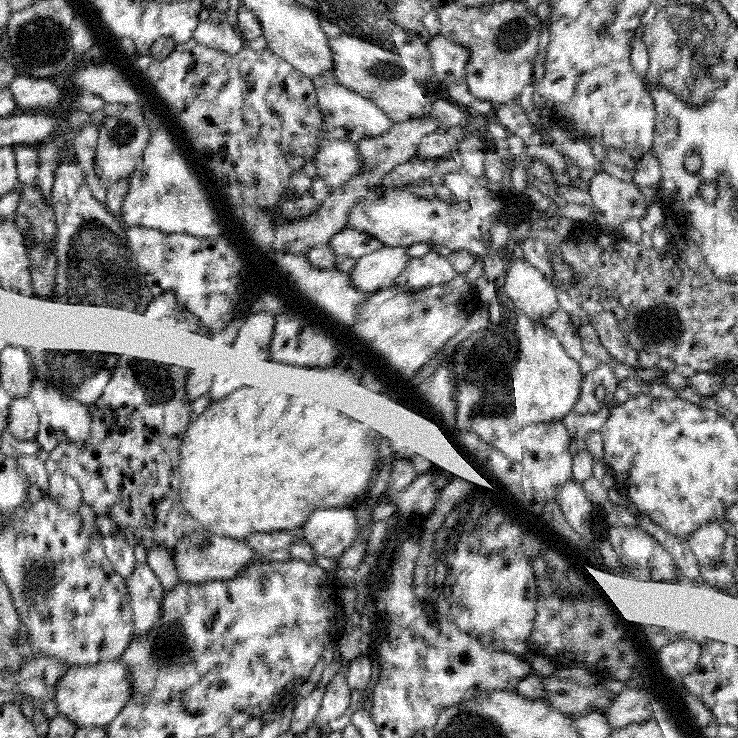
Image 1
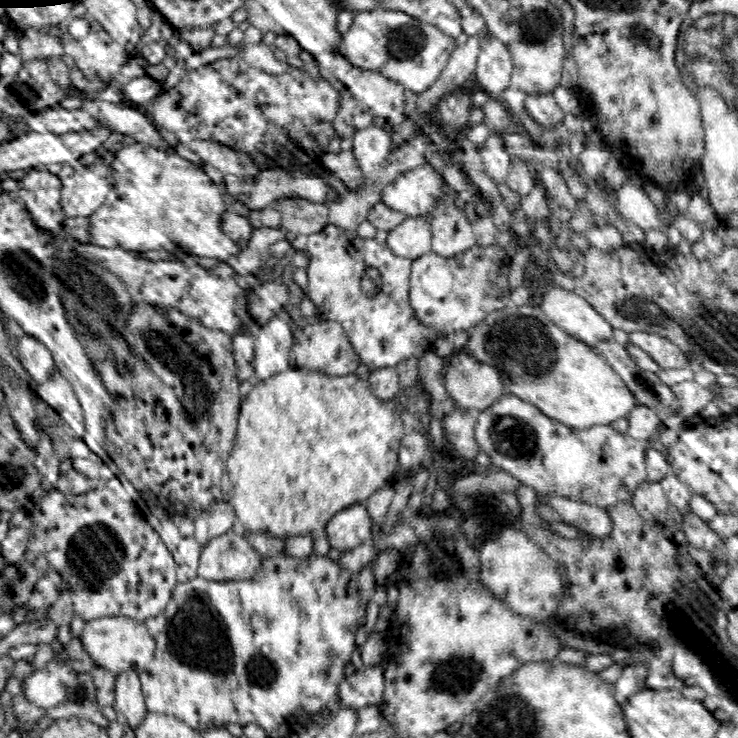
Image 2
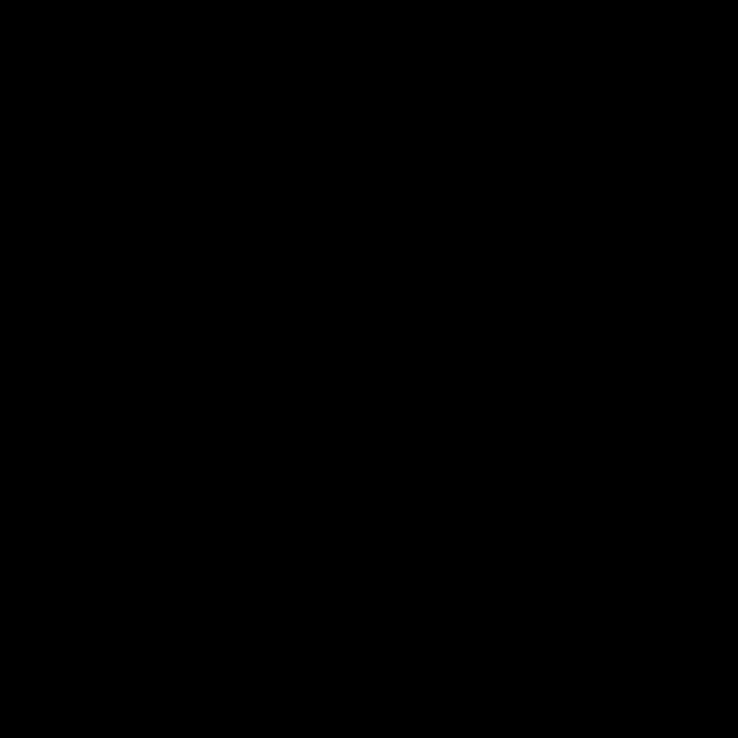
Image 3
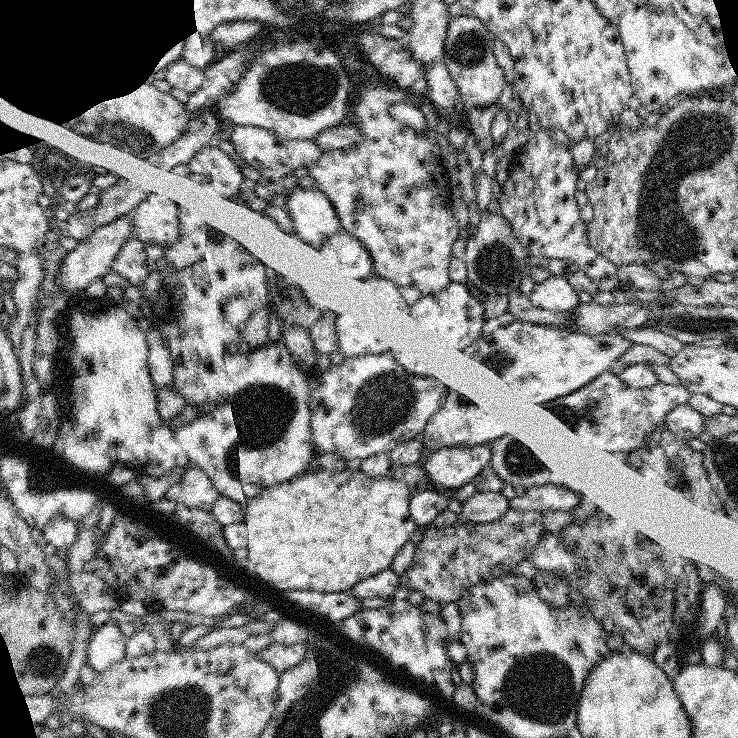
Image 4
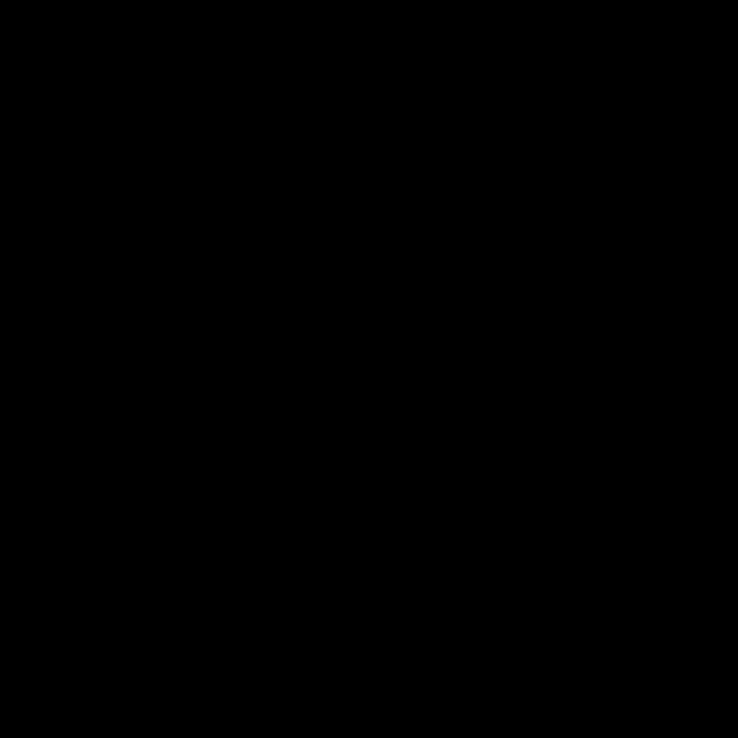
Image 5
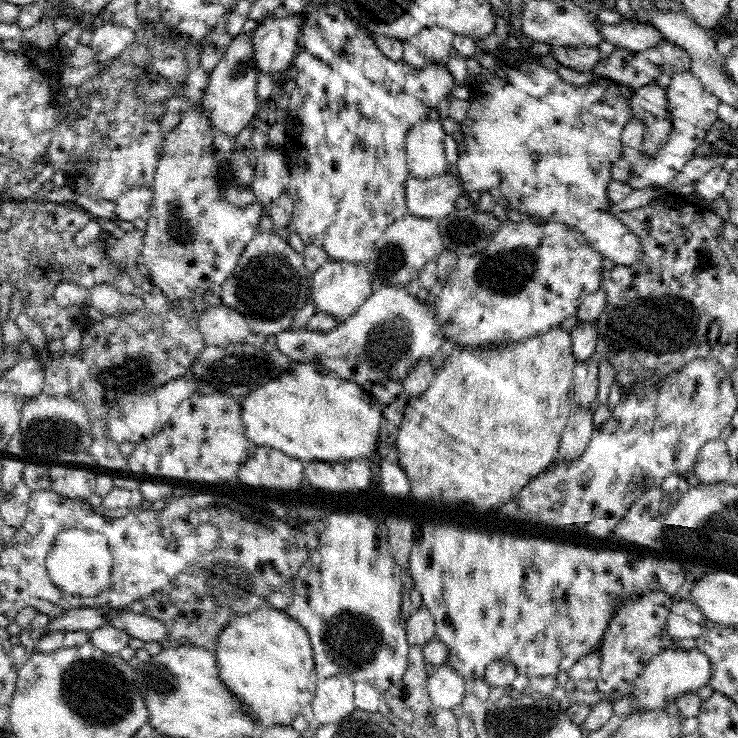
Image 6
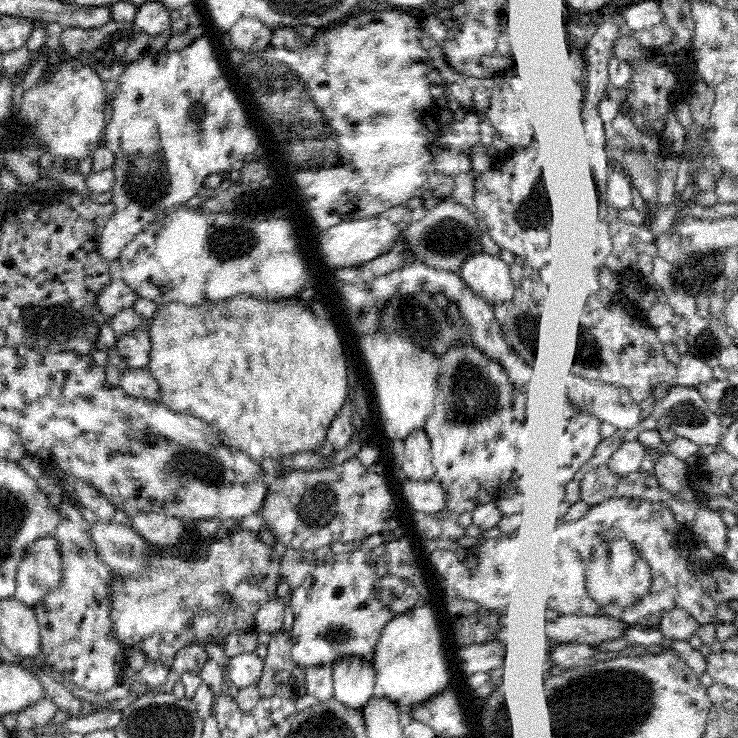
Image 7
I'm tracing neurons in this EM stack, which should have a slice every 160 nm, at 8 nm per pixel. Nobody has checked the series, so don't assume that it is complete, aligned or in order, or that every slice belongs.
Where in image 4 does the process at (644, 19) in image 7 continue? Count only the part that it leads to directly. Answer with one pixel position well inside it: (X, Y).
(662, 57)

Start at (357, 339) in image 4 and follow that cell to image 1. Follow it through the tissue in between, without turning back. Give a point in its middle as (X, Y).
(378, 270)

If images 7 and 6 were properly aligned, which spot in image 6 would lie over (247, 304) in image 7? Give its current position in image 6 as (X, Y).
(495, 337)

